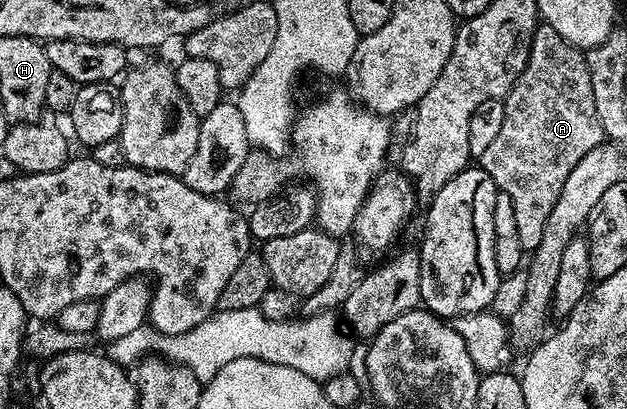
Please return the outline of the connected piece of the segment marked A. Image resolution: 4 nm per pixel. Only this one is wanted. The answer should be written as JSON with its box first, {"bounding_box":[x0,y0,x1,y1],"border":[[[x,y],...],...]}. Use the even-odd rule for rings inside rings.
{"bounding_box":[480,23,604,250],"border":[[[539,23],[530,43],[528,62],[522,73],[519,74],[518,81],[506,93],[504,101],[504,122],[501,123],[501,129],[498,131],[496,138],[489,143],[488,148],[480,157],[480,167],[489,174],[499,192],[508,194],[508,198],[512,198],[512,210],[516,210],[516,231],[520,234],[520,246],[524,250],[533,250],[536,246],[540,246],[540,238],[544,238],[544,226],[548,223],[548,214],[552,214],[552,206],[556,206],[556,198],[560,198],[560,190],[564,190],[564,182],[568,178],[568,174],[572,174],[576,162],[580,162],[580,158],[584,158],[584,154],[588,154],[588,150],[592,150],[596,145],[603,143],[604,140],[600,118],[596,114],[596,94],[592,94],[592,78],[588,74],[586,52],[581,48],[572,47],[567,40],[560,38],[560,34],[556,34],[556,30],[552,30],[550,24]]]}

